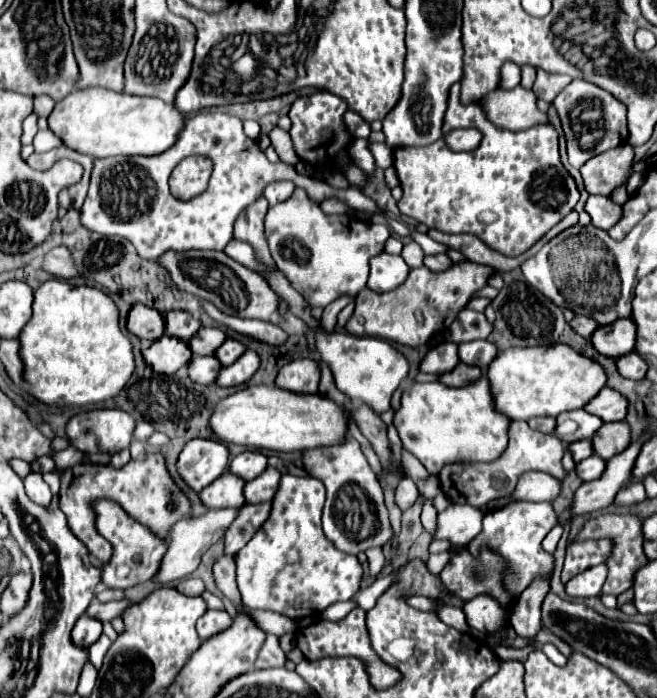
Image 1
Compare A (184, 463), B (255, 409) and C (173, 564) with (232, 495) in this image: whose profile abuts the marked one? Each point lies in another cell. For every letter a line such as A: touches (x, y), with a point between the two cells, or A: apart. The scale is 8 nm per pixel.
A: touches (213, 480)
B: apart
C: touches (222, 508)

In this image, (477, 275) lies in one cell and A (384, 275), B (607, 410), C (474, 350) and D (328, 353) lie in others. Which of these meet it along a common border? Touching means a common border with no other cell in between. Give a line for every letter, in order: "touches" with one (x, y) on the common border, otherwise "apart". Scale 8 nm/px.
A: touches (389, 290)
B: apart
C: apart
D: touches (369, 335)

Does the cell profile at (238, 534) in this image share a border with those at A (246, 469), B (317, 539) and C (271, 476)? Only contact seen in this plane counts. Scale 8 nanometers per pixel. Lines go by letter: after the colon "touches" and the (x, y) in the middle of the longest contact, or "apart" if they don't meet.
A: apart
B: touches (256, 529)
C: touches (258, 502)

